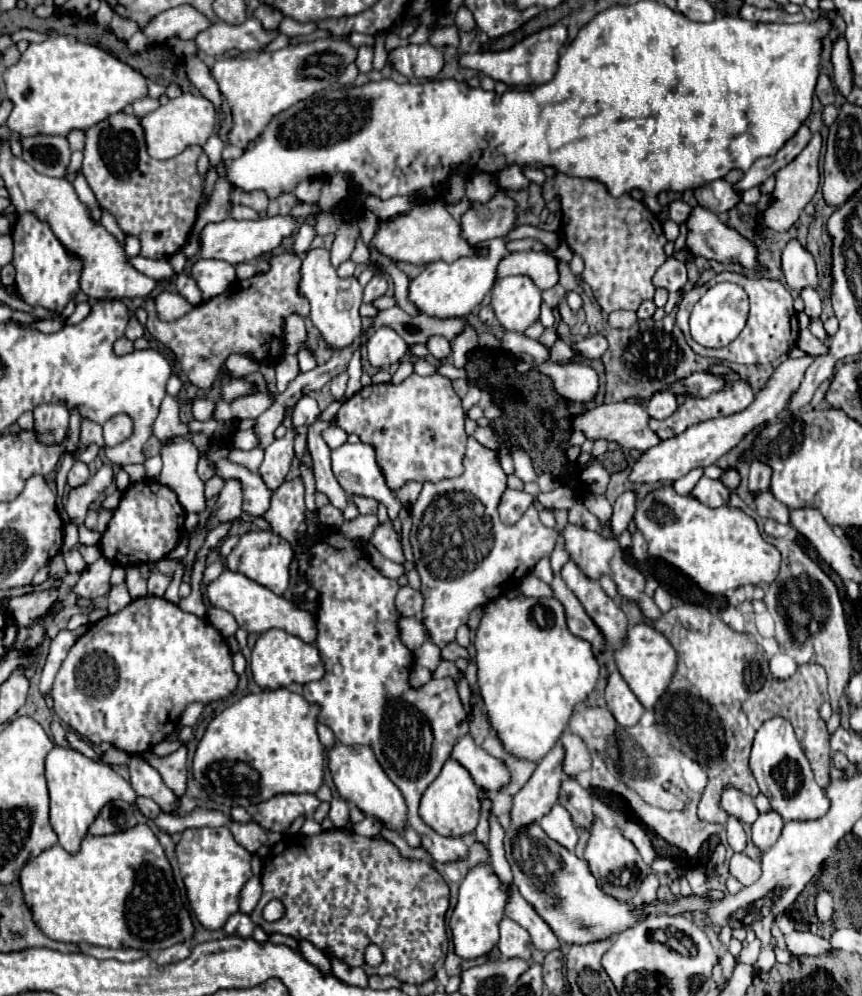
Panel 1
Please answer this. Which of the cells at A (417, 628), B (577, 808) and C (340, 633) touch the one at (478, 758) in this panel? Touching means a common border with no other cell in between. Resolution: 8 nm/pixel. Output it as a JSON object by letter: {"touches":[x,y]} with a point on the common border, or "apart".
{"A":"apart","B":"apart","C":{"touches":[456,743]}}

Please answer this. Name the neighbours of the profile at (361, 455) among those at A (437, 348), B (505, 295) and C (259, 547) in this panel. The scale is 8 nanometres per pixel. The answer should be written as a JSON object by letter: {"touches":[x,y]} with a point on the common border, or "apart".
{"A":"apart","B":"apart","C":"apart"}

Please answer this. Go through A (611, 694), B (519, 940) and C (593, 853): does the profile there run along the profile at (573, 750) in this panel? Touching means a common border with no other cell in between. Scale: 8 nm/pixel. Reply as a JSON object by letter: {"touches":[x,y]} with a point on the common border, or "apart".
{"A":"apart","B":"apart","C":"apart"}

